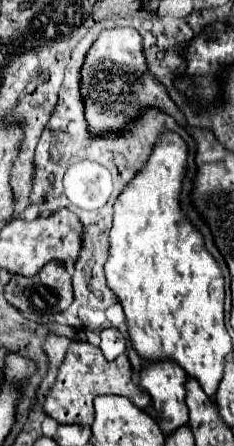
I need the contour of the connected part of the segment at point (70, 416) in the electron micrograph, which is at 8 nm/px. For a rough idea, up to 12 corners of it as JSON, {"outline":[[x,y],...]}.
{"outline":[[73,342],[43,404],[59,424],[91,426],[93,400],[151,396],[127,354]]}

